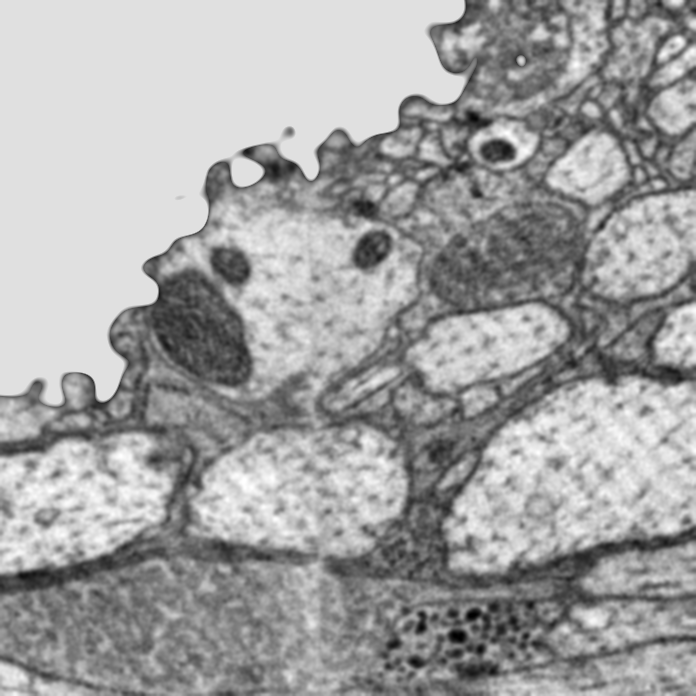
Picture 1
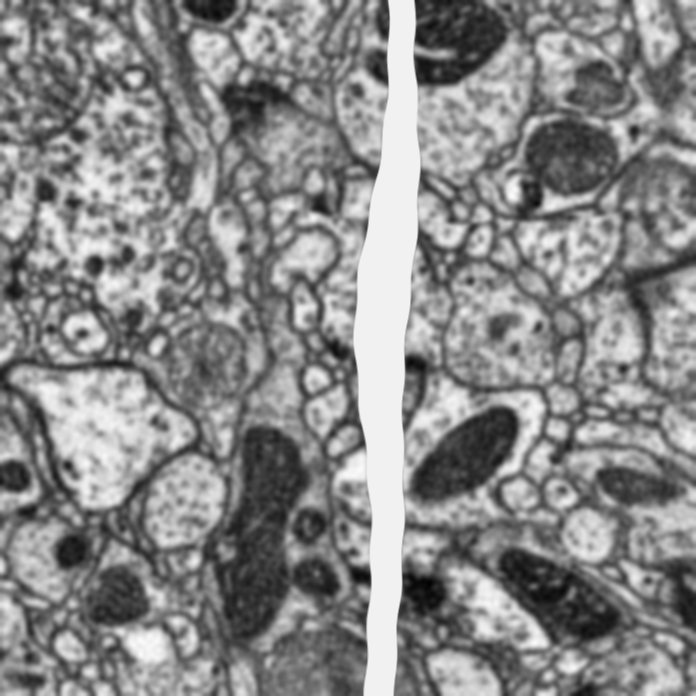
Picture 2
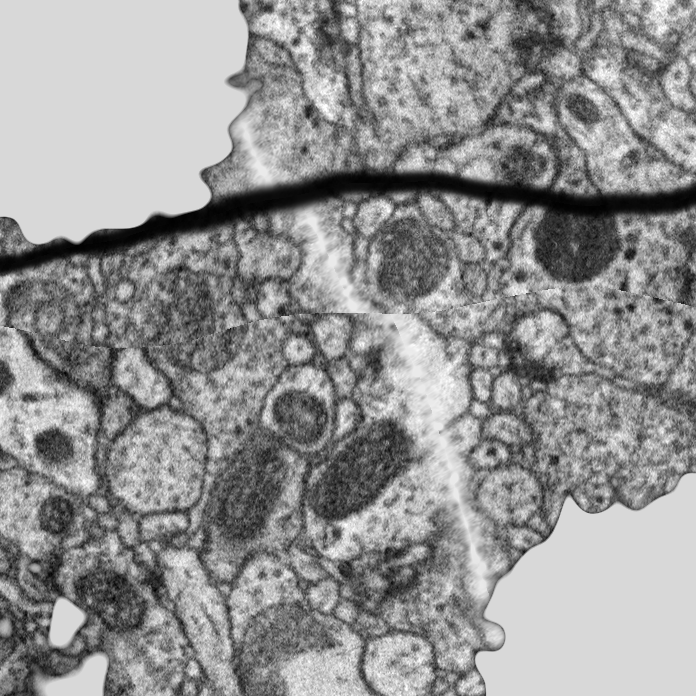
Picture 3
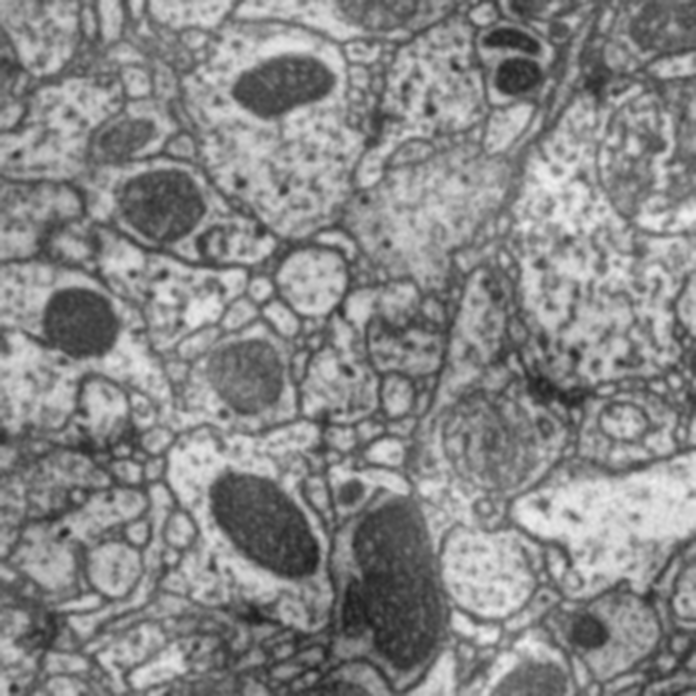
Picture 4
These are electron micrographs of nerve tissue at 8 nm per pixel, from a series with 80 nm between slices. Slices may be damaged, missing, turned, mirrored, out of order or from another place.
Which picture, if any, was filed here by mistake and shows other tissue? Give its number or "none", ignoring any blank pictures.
1

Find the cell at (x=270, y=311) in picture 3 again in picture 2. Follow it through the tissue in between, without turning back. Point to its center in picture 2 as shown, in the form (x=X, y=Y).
(x=304, y=309)

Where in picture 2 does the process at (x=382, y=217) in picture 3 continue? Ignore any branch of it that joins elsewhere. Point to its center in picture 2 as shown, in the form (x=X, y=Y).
(x=480, y=240)

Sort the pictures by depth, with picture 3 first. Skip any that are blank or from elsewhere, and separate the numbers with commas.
3, 4, 2

